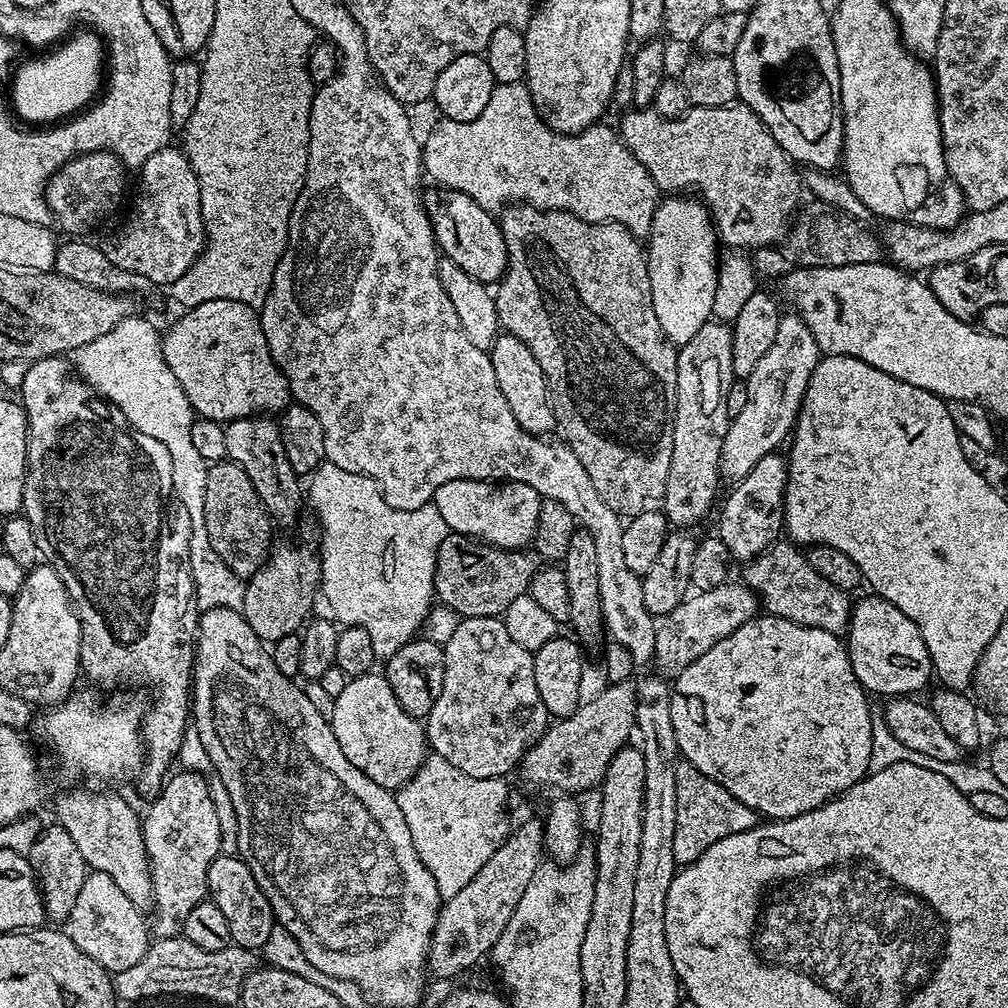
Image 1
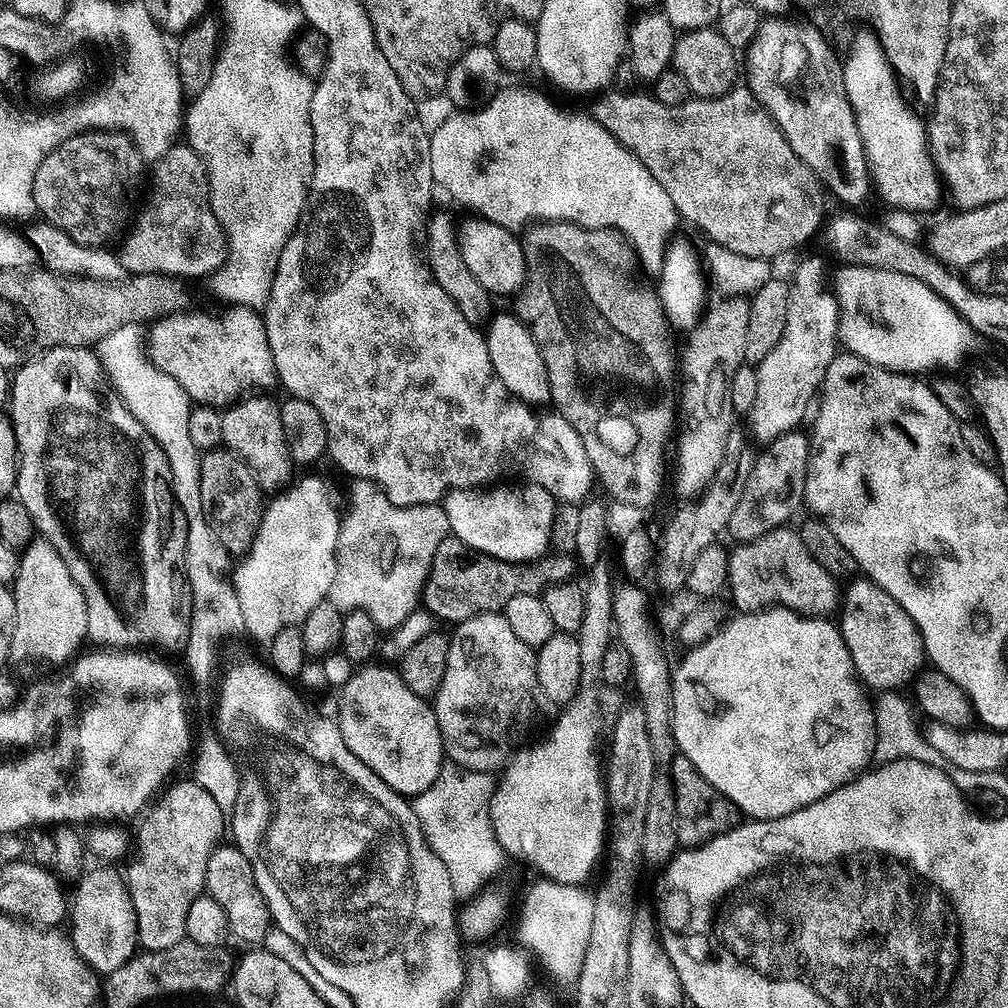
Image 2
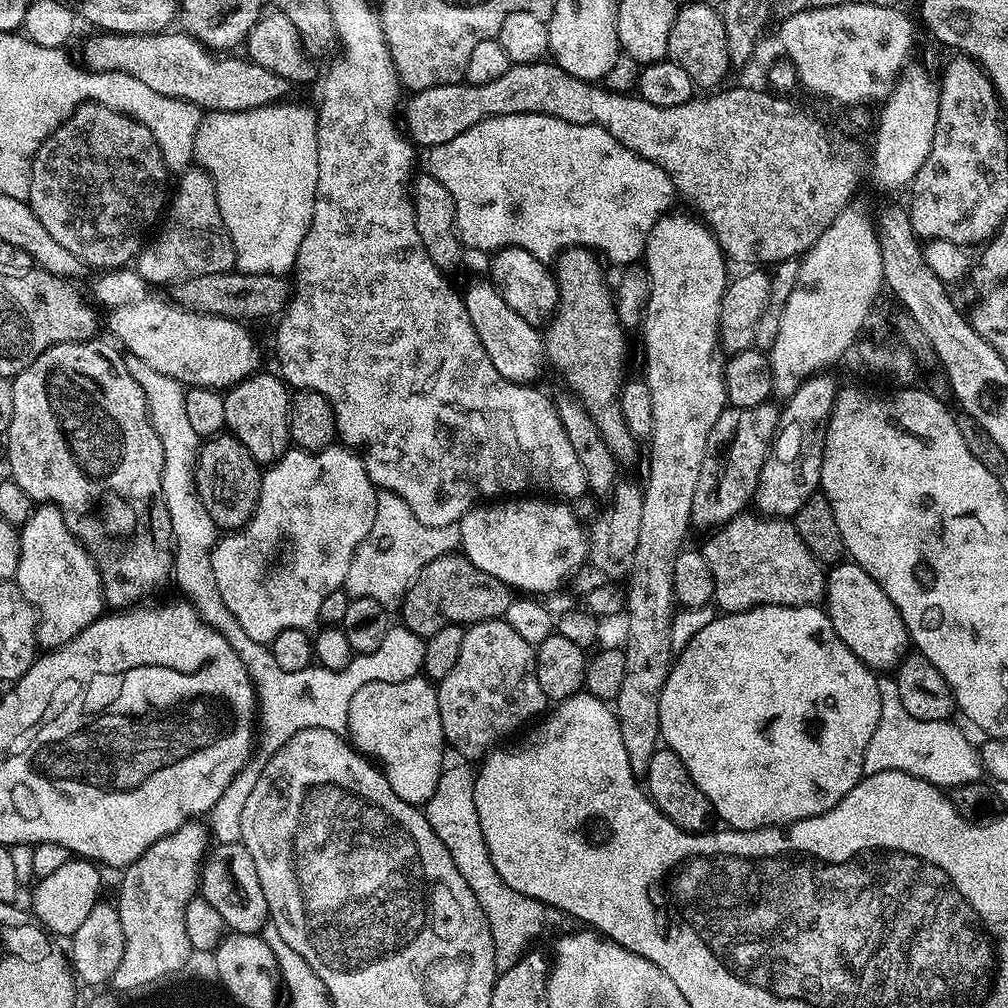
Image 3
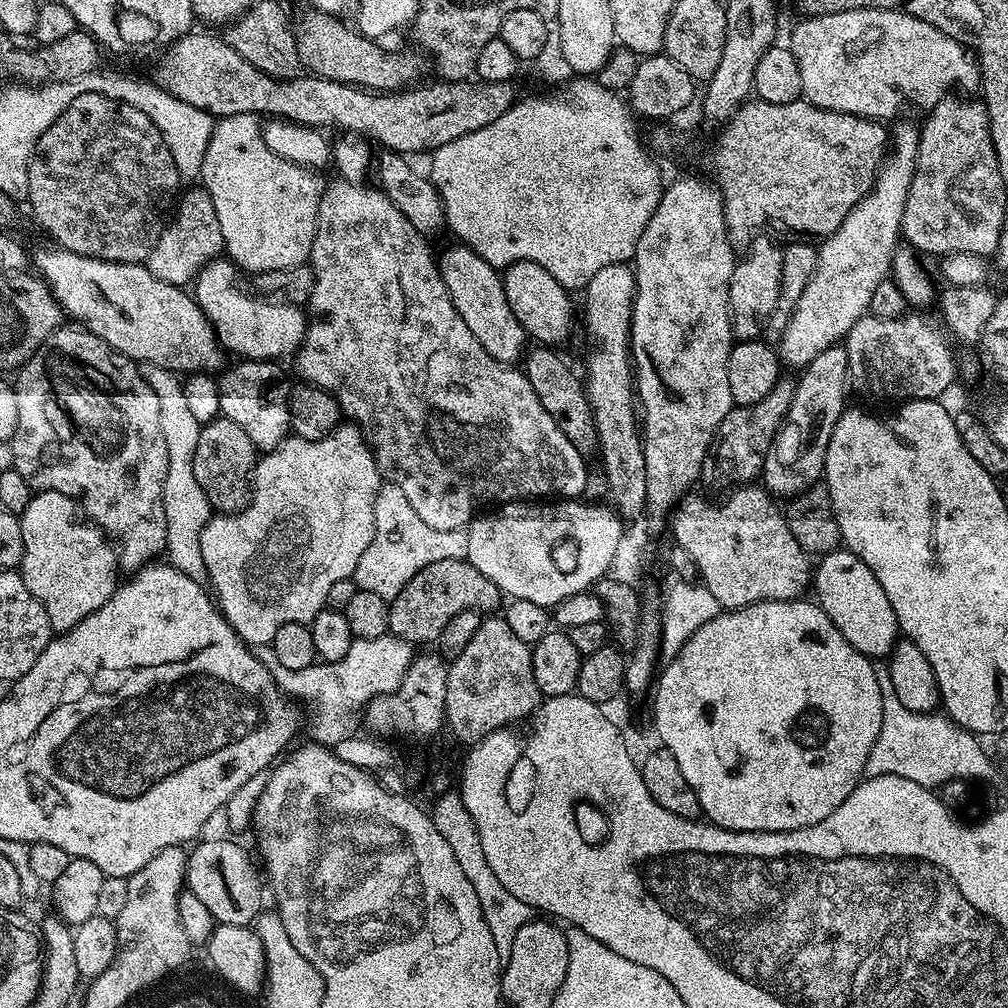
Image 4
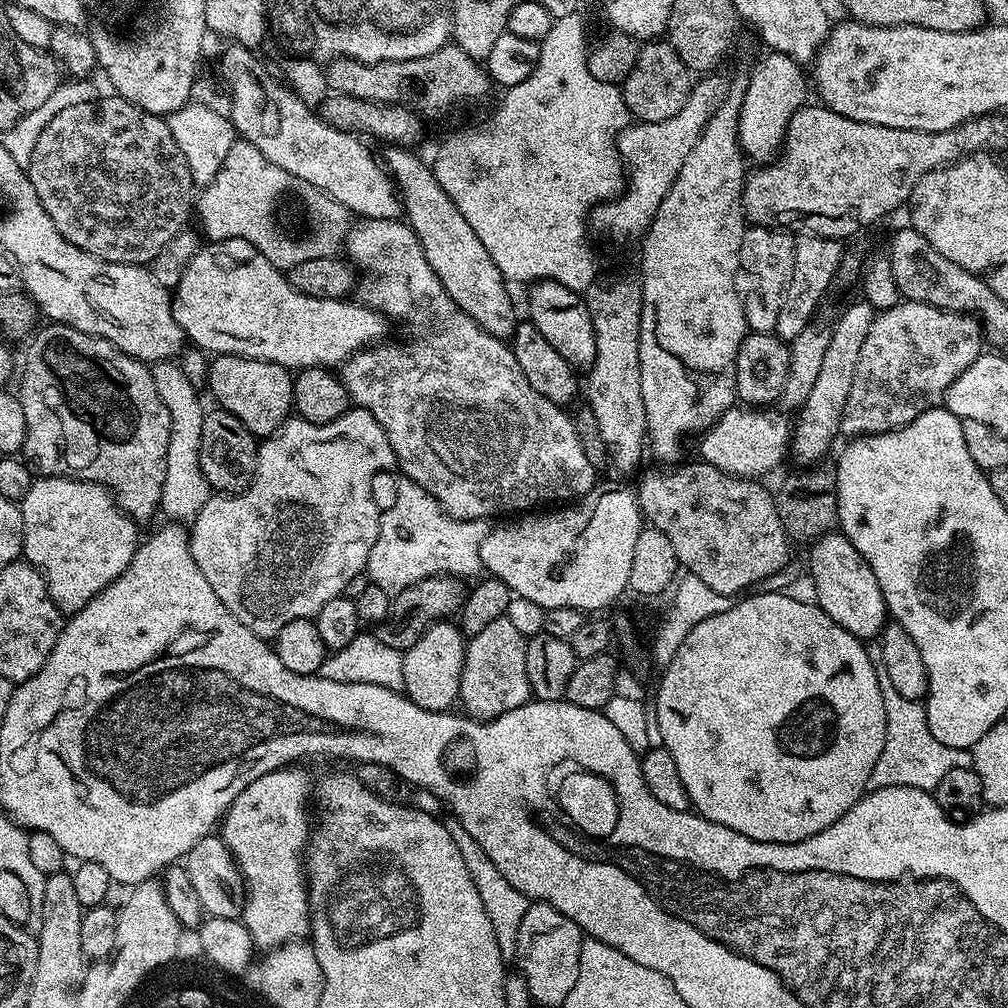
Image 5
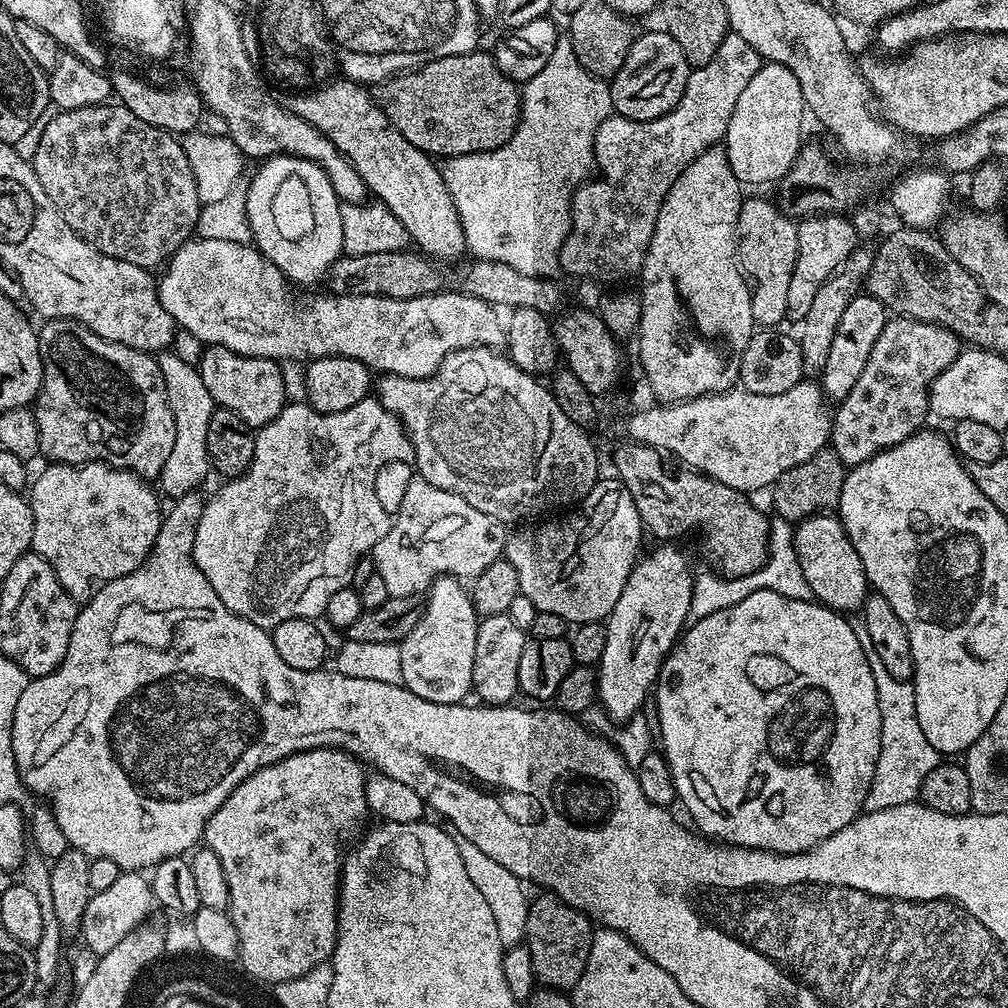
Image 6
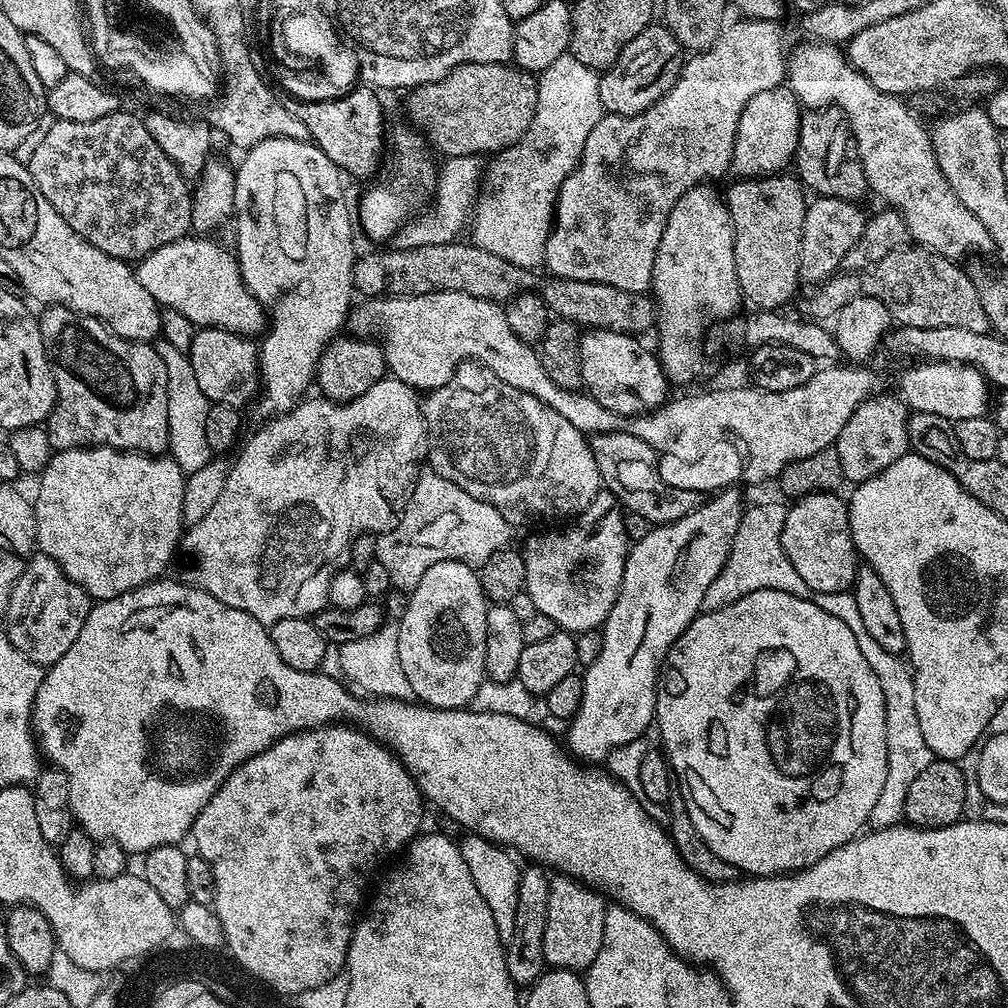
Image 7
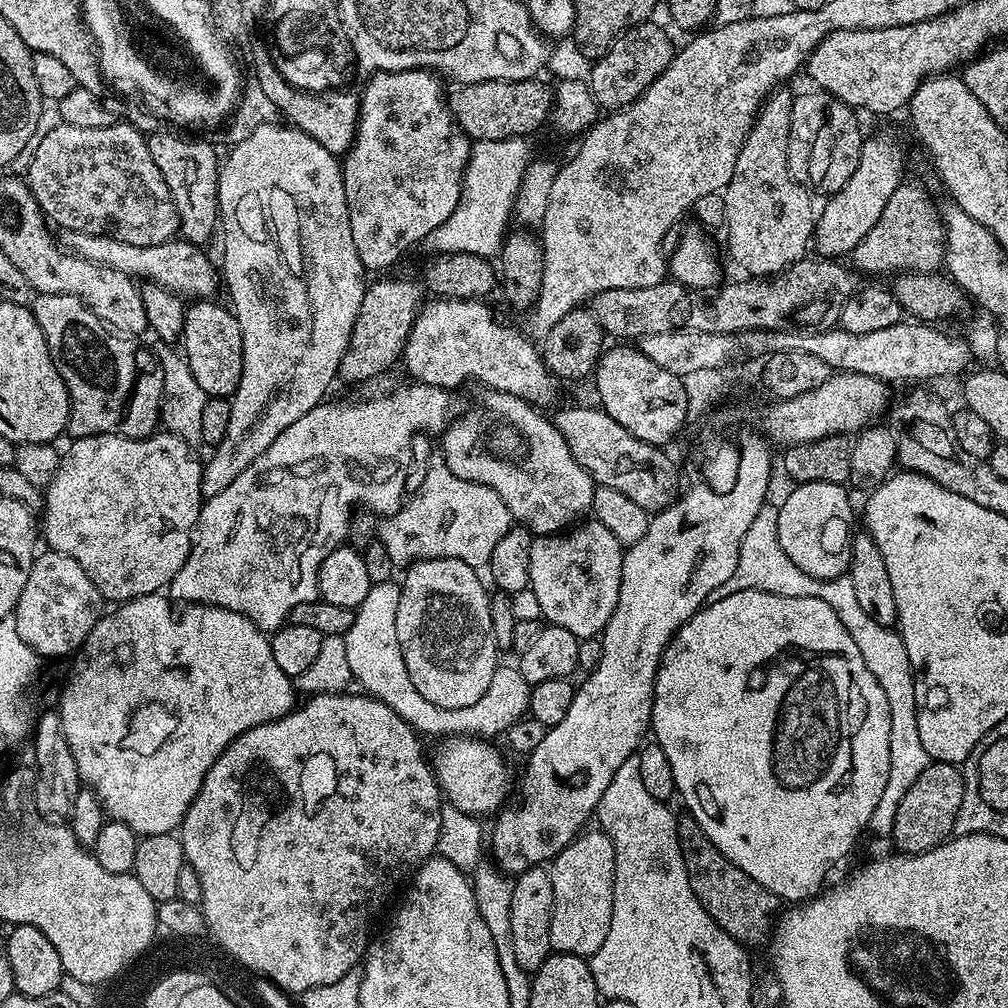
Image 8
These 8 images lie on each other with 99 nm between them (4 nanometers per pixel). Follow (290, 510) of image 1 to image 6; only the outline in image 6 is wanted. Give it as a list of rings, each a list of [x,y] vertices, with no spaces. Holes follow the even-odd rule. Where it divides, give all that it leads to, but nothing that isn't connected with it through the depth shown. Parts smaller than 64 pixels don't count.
[[[207,345],[200,359],[200,373],[206,390],[210,390],[213,405],[230,410],[242,418],[249,428],[259,430],[264,428],[289,403],[288,388],[284,385],[284,372],[275,360],[243,356],[234,350],[226,350],[226,346]]]

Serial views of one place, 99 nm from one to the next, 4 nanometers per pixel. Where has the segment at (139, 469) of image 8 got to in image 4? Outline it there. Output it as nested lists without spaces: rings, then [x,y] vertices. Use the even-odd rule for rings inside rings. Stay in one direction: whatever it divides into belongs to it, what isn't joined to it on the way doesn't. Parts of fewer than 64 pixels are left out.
[[[36,492],[24,512],[19,513],[18,519],[24,543],[24,556],[20,559],[18,571],[26,582],[26,587],[30,589],[30,594],[34,594],[34,598],[38,598],[42,606],[46,606],[46,618],[50,618],[53,633],[70,631],[78,626],[78,622],[82,622],[82,618],[106,606],[118,587],[118,552],[113,541],[95,524],[82,519],[77,501],[73,497],[61,492]]]

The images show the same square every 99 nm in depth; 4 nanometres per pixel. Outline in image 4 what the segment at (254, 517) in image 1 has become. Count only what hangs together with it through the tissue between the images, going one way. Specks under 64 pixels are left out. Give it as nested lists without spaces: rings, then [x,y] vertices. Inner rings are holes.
[[[219,415],[201,427],[198,450],[194,450],[194,478],[198,478],[198,486],[202,486],[213,513],[240,512],[252,501],[252,473],[257,459],[254,442],[230,418]]]

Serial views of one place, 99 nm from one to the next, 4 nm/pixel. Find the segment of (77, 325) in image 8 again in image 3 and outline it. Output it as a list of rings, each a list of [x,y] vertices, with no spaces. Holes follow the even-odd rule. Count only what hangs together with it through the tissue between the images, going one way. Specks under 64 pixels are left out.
[[[101,338],[79,340],[77,344],[56,344],[46,350],[24,372],[19,372],[11,381],[14,394],[14,418],[10,418],[10,426],[6,433],[8,439],[8,468],[11,479],[29,495],[37,505],[53,504],[60,511],[66,526],[80,541],[100,571],[100,585],[104,591],[104,602],[112,610],[128,610],[139,605],[151,592],[156,592],[164,583],[173,579],[172,561],[174,559],[174,541],[170,526],[170,510],[162,494],[162,474],[166,471],[162,442],[148,417],[148,403],[144,397],[142,386],[130,374],[125,353],[115,343],[107,344]]]

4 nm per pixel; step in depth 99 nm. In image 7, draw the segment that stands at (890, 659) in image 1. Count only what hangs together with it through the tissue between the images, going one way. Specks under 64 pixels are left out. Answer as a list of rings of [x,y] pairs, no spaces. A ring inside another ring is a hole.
[[[815,492],[809,496],[799,497],[793,508],[789,507],[784,513],[784,526],[782,528],[782,546],[786,558],[790,558],[790,566],[798,570],[802,582],[810,586],[810,590],[822,594],[847,592],[856,583],[858,571],[858,553],[852,541],[852,531],[848,525],[848,505],[839,500],[836,492]]]

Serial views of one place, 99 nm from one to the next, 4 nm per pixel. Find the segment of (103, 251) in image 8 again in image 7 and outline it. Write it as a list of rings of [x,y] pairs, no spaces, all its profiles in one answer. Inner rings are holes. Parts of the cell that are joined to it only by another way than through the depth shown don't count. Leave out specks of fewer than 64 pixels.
[[[200,234],[183,236],[151,252],[135,265],[134,271],[157,304],[186,314],[197,328],[221,328],[249,338],[265,331],[265,310],[245,286],[240,263],[212,238]]]

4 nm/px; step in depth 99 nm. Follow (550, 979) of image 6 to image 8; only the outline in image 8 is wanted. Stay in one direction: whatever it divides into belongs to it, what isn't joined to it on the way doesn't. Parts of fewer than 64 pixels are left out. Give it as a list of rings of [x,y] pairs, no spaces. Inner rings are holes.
[[[602,830],[596,832],[581,831],[576,839],[572,840],[550,862],[548,874],[553,882],[553,918],[550,919],[550,944],[552,952],[565,952],[591,958],[606,942],[606,933],[610,931],[610,914],[614,906],[614,874],[616,873],[616,851],[614,841]]]

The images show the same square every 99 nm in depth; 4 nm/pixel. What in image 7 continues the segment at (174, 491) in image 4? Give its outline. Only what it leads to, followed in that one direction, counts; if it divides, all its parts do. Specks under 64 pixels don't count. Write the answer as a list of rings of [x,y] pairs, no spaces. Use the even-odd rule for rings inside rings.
[[[163,338],[155,341],[154,347],[158,358],[166,365],[166,410],[168,411],[168,451],[167,455],[179,466],[184,473],[202,470],[206,462],[214,459],[214,453],[210,450],[210,442],[206,442],[206,414],[210,407],[210,401],[194,375],[194,366],[190,366],[188,353],[182,350],[174,350],[170,342]]]

